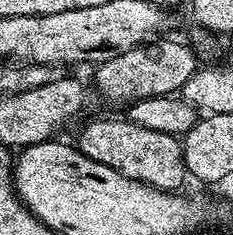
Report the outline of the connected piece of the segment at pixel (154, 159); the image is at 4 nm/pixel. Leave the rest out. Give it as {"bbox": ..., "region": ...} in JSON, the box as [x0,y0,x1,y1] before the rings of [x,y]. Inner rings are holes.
{"bbox":[75,116,187,192],"region":[[[121,116],[121,118],[97,118],[94,122],[89,122],[81,130],[81,135],[75,139],[75,145],[78,150],[83,152],[83,156],[91,156],[91,160],[99,160],[99,164],[107,164],[107,168],[115,168],[115,172],[123,172],[123,176],[127,176],[131,180],[139,180],[143,184],[148,186],[154,186],[157,190],[163,190],[166,192],[177,192],[182,189],[181,186],[187,179],[187,171],[185,168],[185,152],[183,149],[183,142],[178,135],[168,134],[167,132],[154,132],[152,128],[143,128],[139,124],[129,121],[128,117]]]}

